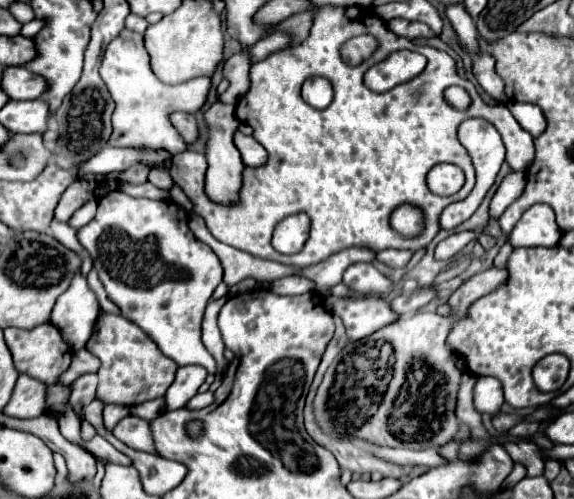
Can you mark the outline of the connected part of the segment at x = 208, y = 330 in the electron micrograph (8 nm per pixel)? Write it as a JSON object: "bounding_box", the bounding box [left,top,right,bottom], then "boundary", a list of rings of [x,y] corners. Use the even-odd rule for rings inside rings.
{"bounding_box":[202,297,229,374],"boundary":[[[222,297],[218,301],[210,301],[204,311],[204,319],[202,319],[202,343],[208,349],[208,353],[214,357],[220,374],[224,373],[229,363],[224,357],[225,345],[220,337],[220,329],[216,325],[218,311],[224,303],[226,303],[226,297]]]}

